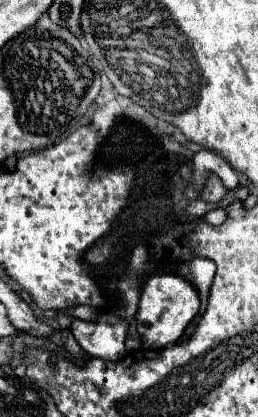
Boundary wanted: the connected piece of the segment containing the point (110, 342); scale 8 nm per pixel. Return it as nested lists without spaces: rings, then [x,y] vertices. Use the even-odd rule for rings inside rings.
[[[102,313],[98,323],[74,319],[70,331],[82,349],[92,357],[120,361],[126,353],[122,343],[122,337],[126,339],[126,323],[112,313]]]

